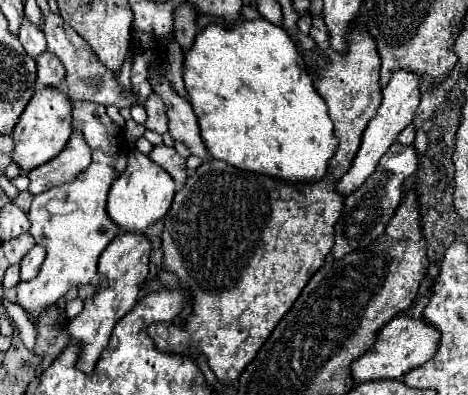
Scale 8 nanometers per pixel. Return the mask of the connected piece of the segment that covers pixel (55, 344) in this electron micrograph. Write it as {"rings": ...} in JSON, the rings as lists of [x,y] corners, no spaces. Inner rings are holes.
{"rings":[[[52,306],[52,310],[48,310],[48,314],[44,314],[44,322],[40,322],[38,326],[38,338],[36,338],[36,346],[34,346],[34,354],[50,360],[56,360],[58,354],[62,354],[62,350],[70,344],[68,334],[62,328],[56,328],[54,322],[60,318],[60,310],[58,306]]]}

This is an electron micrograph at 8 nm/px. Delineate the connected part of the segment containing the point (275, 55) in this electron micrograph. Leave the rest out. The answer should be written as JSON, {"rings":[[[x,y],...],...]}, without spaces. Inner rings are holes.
{"rings":[[[264,18],[246,20],[230,30],[208,24],[196,36],[192,50],[184,54],[184,84],[200,124],[202,140],[216,160],[224,160],[246,172],[296,184],[318,182],[326,174],[328,160],[336,148],[334,126],[296,44],[280,26]]]}

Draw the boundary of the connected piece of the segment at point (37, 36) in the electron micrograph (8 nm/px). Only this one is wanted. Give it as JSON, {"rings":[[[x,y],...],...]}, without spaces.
{"rings":[[[24,18],[24,24],[22,24],[22,28],[20,28],[18,40],[22,42],[26,54],[28,54],[30,58],[34,58],[34,60],[48,50],[48,48],[46,48],[44,32],[38,30],[38,28],[34,28],[34,26],[28,22],[28,18]]]}

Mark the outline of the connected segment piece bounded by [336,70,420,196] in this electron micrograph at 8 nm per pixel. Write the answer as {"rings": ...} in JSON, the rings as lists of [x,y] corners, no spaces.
{"rings":[[[406,70],[394,72],[394,76],[388,82],[388,86],[382,90],[382,104],[378,106],[376,116],[368,122],[368,126],[366,126],[366,130],[362,134],[362,144],[360,144],[360,150],[358,150],[358,154],[356,154],[350,170],[342,176],[342,180],[336,186],[338,194],[348,196],[354,190],[358,190],[370,178],[370,174],[378,166],[378,158],[382,158],[382,154],[388,152],[388,148],[396,142],[398,134],[412,122],[412,116],[414,116],[414,110],[416,110],[418,104],[420,104],[418,76],[414,76],[412,72],[406,72]]]}

